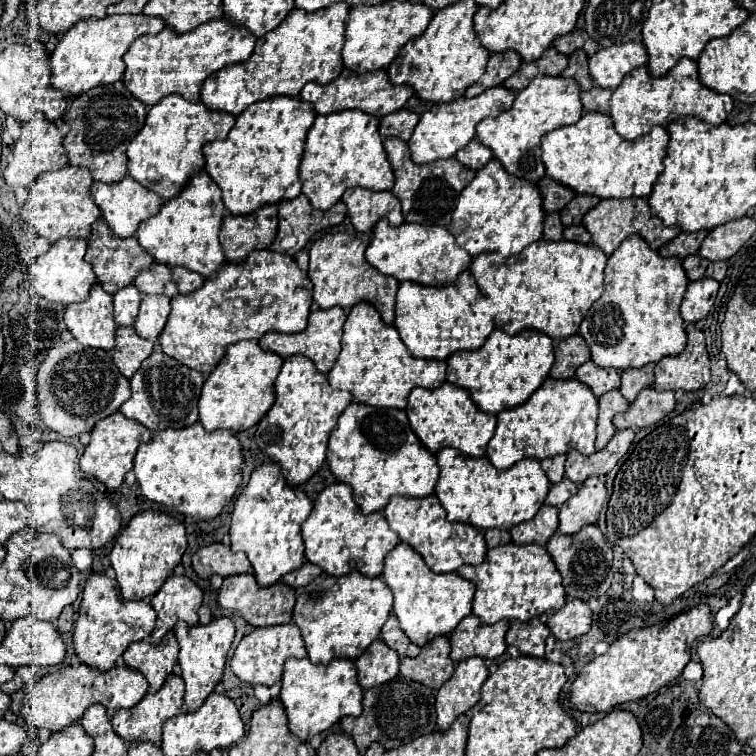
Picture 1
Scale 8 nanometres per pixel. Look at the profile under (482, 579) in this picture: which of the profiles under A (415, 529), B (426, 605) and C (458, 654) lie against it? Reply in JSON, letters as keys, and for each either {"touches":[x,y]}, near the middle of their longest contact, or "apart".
{"A":{"touches":[474,565]},"B":{"touches":[473,584]},"C":{"touches":[490,623]}}

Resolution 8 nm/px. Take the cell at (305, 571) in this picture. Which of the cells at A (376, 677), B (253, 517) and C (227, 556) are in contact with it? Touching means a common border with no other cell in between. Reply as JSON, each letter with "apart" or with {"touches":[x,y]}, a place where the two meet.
{"A":"apart","B":{"touches":[292,570]},"C":"apart"}

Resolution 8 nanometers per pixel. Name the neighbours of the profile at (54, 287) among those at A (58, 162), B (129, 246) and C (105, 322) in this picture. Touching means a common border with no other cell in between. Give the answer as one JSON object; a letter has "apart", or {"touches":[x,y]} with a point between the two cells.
{"A":"apart","B":{"touches":[89,263]},"C":{"touches":[85,299]}}

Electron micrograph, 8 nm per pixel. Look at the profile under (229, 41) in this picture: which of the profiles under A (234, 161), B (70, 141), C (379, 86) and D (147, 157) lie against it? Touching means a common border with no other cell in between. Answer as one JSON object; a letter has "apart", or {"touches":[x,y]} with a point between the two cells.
{"A":"apart","B":{"touches":[131,94]},"C":"apart","D":{"touches":[172,94]}}

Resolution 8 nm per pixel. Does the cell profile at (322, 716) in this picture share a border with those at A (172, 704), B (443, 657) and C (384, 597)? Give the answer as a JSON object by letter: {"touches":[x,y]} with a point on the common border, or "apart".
{"A":"apart","B":"apart","C":{"touches":[329,662]}}

